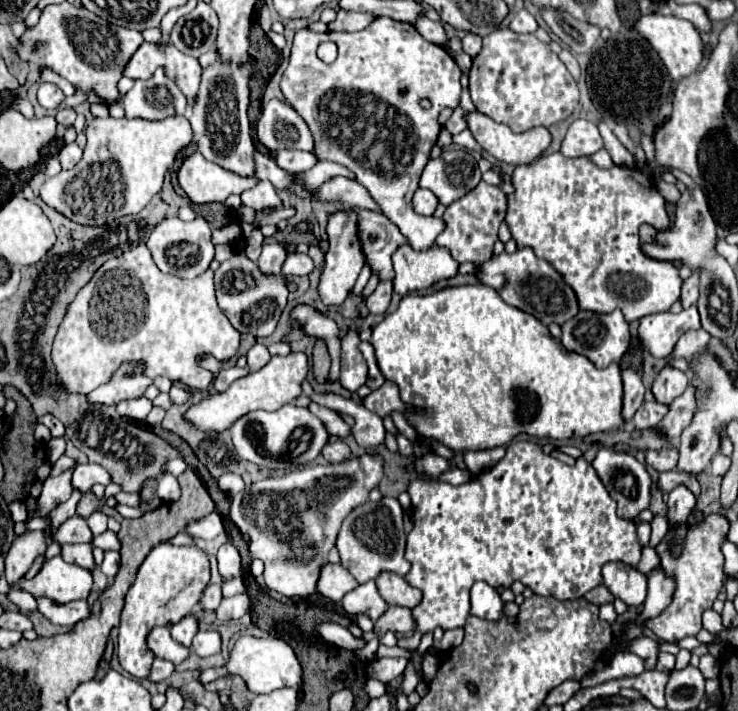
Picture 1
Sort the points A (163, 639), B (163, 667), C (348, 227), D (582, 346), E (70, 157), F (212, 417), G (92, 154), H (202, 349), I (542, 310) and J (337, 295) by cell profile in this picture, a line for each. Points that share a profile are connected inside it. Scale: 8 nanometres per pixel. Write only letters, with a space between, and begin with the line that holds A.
A
B
C J
D
E
F
G
H
I

